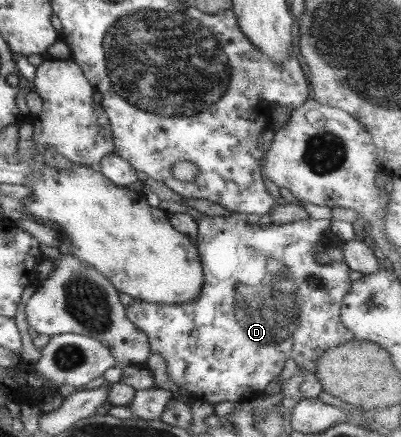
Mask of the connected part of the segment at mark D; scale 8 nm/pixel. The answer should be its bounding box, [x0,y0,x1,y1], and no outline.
[125,213,354,407]

